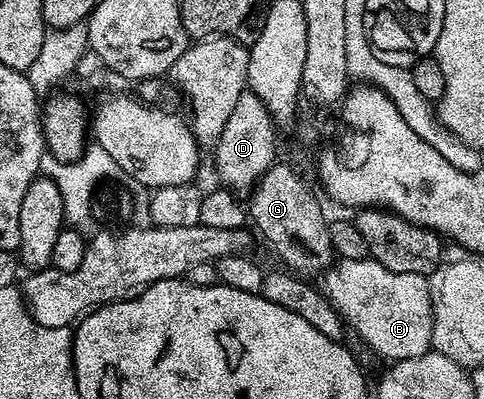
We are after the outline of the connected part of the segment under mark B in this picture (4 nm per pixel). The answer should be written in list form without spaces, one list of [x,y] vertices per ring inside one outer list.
[[[341,260],[323,274],[323,291],[340,313],[342,321],[361,335],[373,352],[378,352],[385,362],[419,358],[433,346],[433,311],[429,281],[419,274],[399,274],[387,270],[379,261]]]

